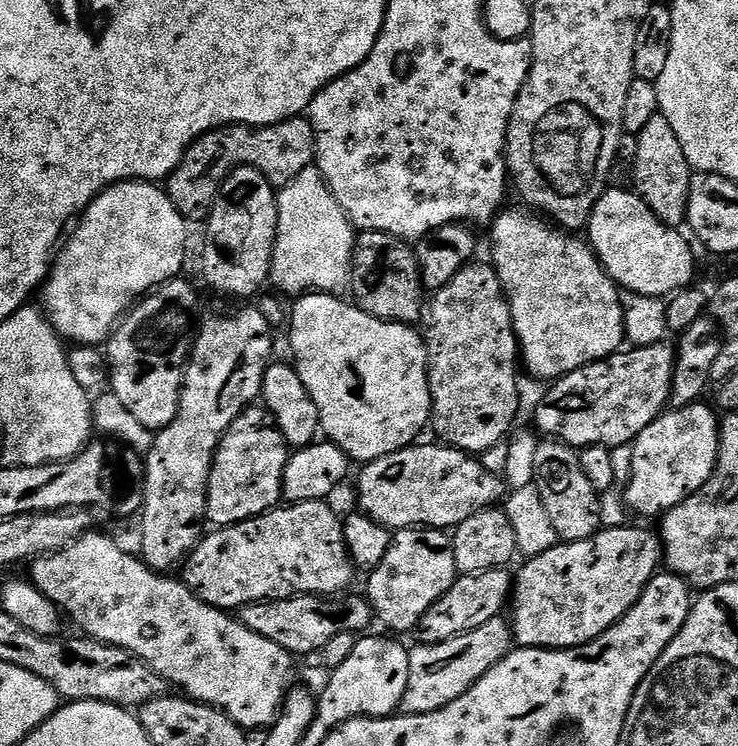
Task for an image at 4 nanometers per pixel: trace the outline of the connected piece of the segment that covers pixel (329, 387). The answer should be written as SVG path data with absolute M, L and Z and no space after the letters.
M313 292L299 297L295 301L296 306L293 310L290 310L290 324L292 320L290 339L295 355L294 366L298 370L302 382L306 382L306 390L310 390L310 398L314 398L314 406L318 406L323 435L331 443L338 445L348 455L349 461L356 463L357 460L357 465L363 466L369 464L372 460L386 458L386 454L394 454L398 450L416 443L416 435L422 430L422 426L426 426L430 420L432 395L430 394L430 382L428 381L428 346L425 337L421 333L419 336L415 327L379 320L363 312L355 303L349 302L347 299L345 299L346 301L339 300L340 298L339 295L322 292Z

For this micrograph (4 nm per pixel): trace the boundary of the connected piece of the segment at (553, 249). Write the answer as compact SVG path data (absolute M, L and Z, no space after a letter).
M523 207L507 208L490 225L490 263L496 270L500 287L503 288L504 297L508 299L512 311L512 328L516 331L523 367L525 364L540 380L555 382L574 370L605 360L608 356L615 356L626 344L621 289L608 277L608 271L600 265L600 259L592 251L591 244L581 237L580 241L576 237L579 235L561 230Z

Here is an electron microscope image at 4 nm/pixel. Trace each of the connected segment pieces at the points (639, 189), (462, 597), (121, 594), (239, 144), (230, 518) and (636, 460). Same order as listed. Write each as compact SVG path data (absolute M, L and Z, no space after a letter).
M659 114L650 118L650 122L635 137L638 154L630 161L632 176L636 179L634 191L662 223L669 224L671 228L680 228L688 219L688 195L694 175L682 150L682 142L678 142L678 134L674 134L670 122Z
M495 568L469 576L457 575L454 586L450 586L450 590L446 590L446 594L442 594L442 598L438 598L438 602L434 602L426 614L422 614L418 629L419 643L446 642L470 630L478 630L478 626L486 626L486 622L505 611L513 591L514 576L508 568Z
M89 530L80 536L74 543L67 544L64 548L59 548L57 552L48 552L45 556L37 556L31 561L32 573L30 579L34 587L41 592L46 598L50 598L50 602L54 602L56 607L60 609L65 617L68 616L81 628L85 637L100 640L104 644L110 646L118 646L124 648L128 652L134 653L142 662L146 662L152 667L163 680L168 681L169 685L178 687L182 690L183 695L200 701L201 704L211 704L212 707L220 709L233 720L234 723L240 725L245 730L254 728L267 729L275 724L276 717L280 715L280 708L284 705L284 698L288 695L293 687L292 681L292 663L294 657L292 653L286 651L282 646L278 646L278 642L270 642L270 638L262 638L262 634L254 634L254 630L250 630L235 615L229 614L223 608L215 608L206 602L202 602L193 594L188 585L179 579L171 580L173 577L168 574L161 574L149 568L139 555L127 552L122 545L116 540L111 540L108 536L103 536L97 530Z
M296 116L293 120L283 120L277 124L271 124L265 128L250 128L246 124L234 124L217 128L214 132L208 132L204 136L199 136L186 150L182 162L177 166L172 175L166 181L166 191L170 202L189 222L207 221L208 211L214 206L218 198L218 190L224 184L234 169L251 166L266 174L266 178L271 182L273 188L279 190L286 187L302 170L313 167L316 158L316 135L312 129L311 119L304 116Z
M249 406L231 424L214 454L208 479L207 519L213 525L241 524L272 511L284 494L284 471L290 449L272 413L263 406Z
M704 402L665 411L632 444L632 478L627 481L624 500L640 516L663 517L678 502L693 496L714 474L720 453L720 420Z

